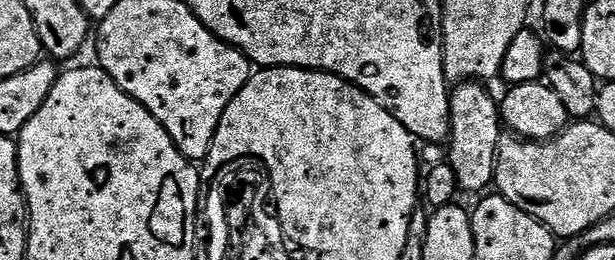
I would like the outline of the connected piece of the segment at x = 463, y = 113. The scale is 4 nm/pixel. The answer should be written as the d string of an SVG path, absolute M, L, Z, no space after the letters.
M468 81L456 83L450 88L451 137L445 159L456 174L458 190L463 193L486 192L495 182L495 158L499 152L501 134L501 107L497 99L483 87L486 86L482 82Z

